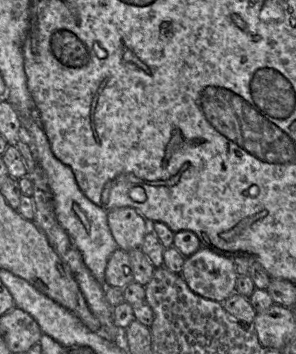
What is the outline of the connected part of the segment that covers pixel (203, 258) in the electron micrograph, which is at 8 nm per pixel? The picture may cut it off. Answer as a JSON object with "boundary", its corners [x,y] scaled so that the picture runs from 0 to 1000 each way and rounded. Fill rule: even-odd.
{"boundary":[[[682,698],[625,732],[611,777],[659,831],[743,856],[794,825],[804,780],[780,732]]]}

